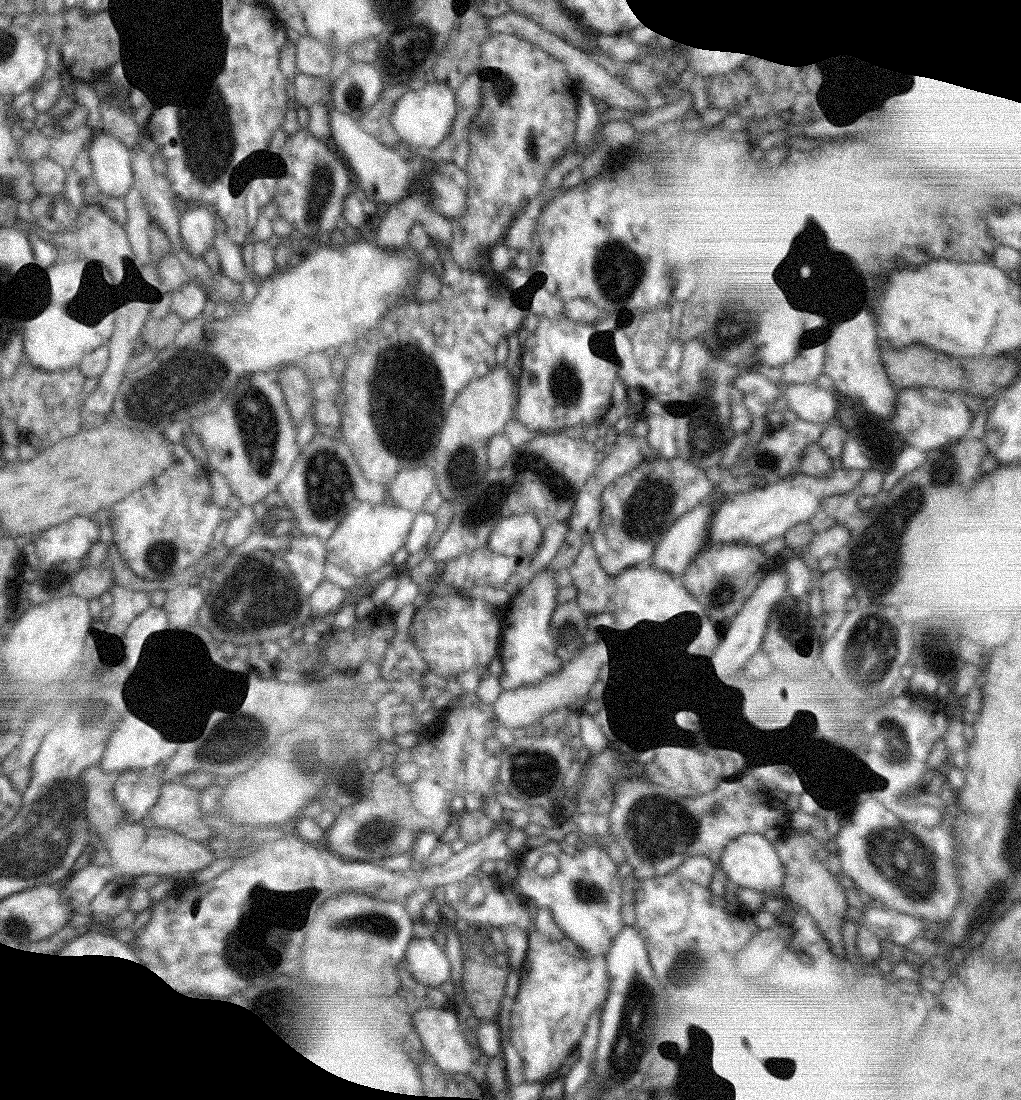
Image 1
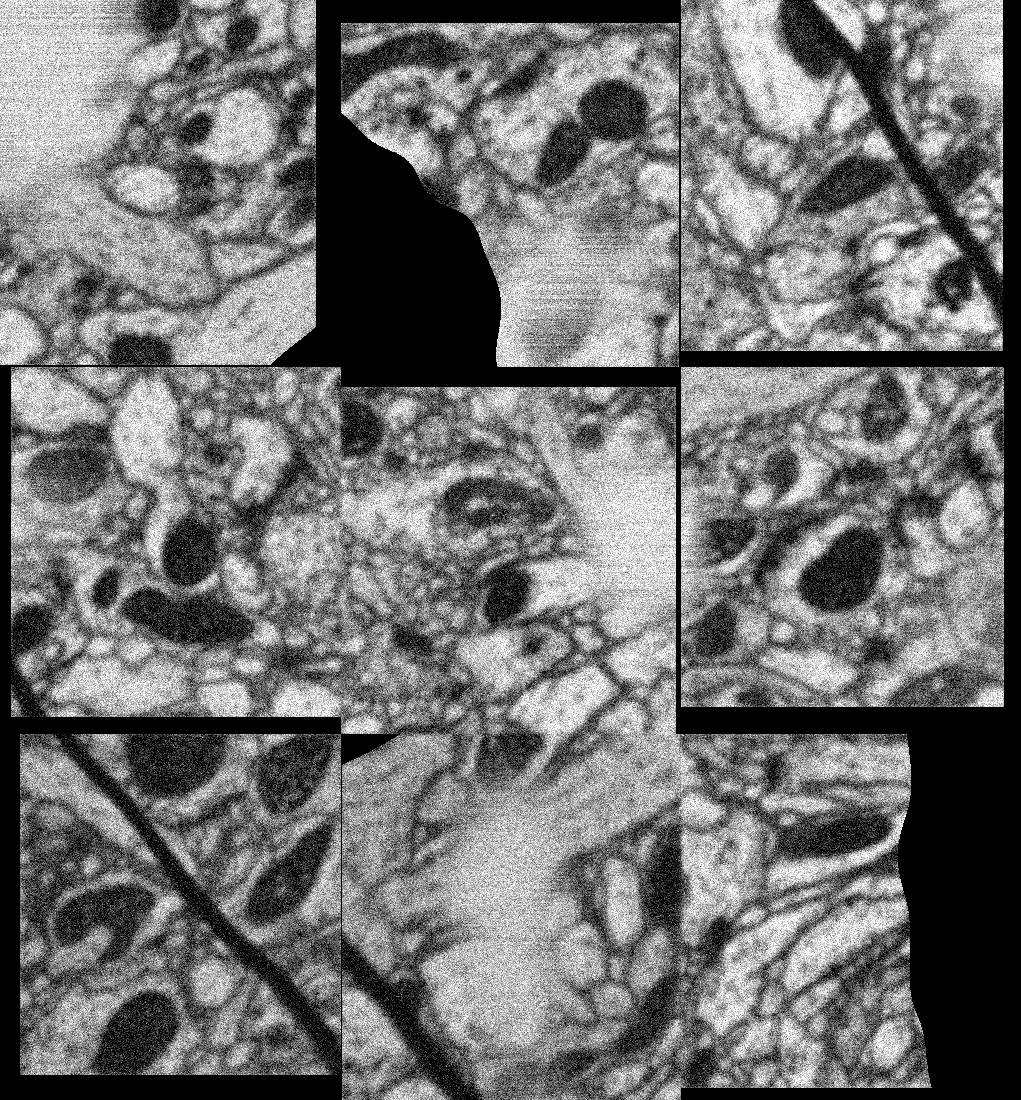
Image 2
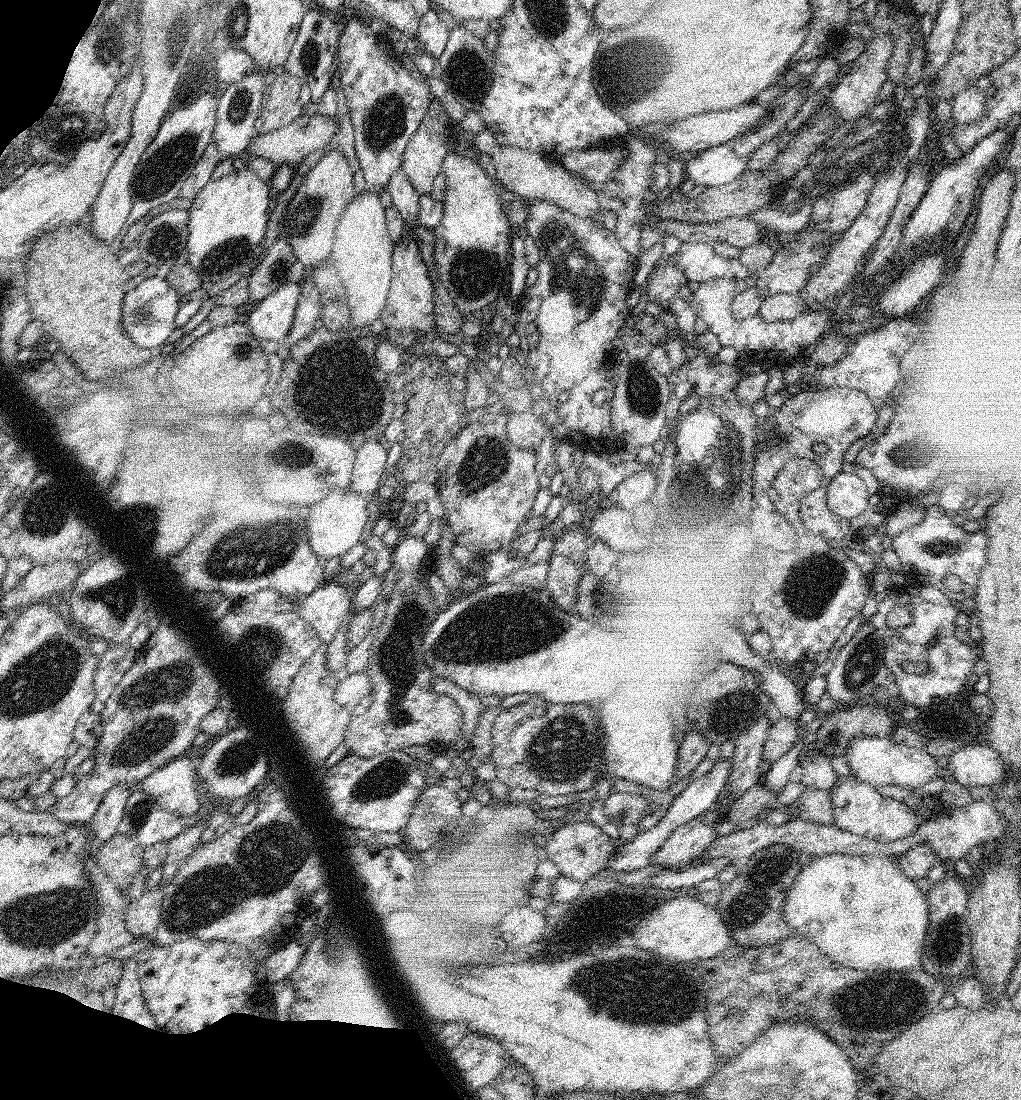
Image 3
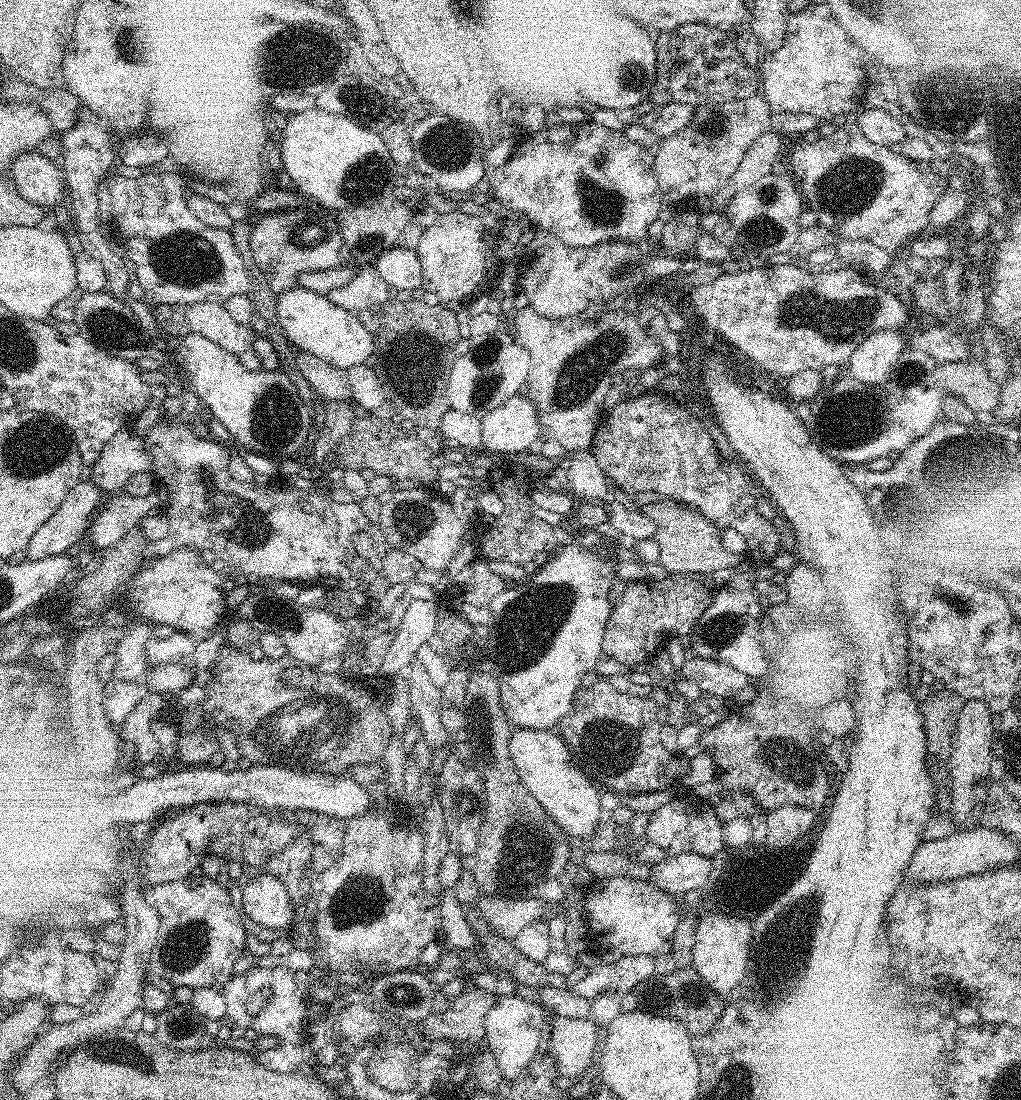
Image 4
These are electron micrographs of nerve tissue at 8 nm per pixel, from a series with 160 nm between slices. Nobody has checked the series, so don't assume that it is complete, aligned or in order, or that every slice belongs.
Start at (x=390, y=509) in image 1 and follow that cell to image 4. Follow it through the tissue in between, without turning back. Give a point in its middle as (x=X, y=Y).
(x=513, y=426)

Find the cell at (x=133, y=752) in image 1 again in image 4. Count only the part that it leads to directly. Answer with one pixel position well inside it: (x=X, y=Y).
(x=311, y=322)

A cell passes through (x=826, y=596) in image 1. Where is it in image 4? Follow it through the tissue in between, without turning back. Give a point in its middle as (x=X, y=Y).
(x=534, y=941)

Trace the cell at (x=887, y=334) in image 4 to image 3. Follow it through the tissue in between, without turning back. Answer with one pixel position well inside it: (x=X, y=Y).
(x=170, y=783)

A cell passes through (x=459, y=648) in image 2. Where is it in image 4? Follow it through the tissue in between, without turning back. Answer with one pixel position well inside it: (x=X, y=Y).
(x=330, y=383)

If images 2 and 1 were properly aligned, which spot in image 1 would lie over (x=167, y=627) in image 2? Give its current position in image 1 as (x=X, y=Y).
(x=491, y=482)

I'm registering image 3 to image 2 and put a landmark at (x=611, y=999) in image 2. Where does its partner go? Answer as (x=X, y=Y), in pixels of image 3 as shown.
(x=842, y=794)

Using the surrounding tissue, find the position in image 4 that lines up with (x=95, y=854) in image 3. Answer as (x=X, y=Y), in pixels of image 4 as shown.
(x=963, y=348)

